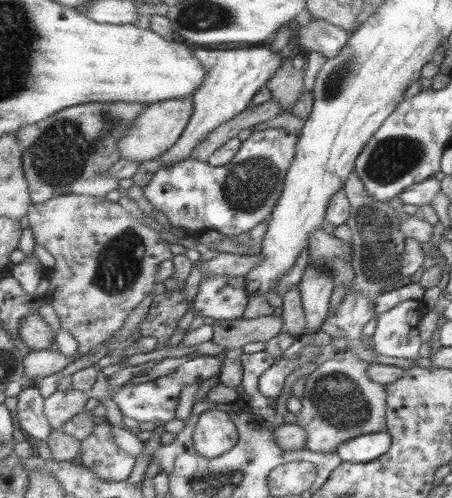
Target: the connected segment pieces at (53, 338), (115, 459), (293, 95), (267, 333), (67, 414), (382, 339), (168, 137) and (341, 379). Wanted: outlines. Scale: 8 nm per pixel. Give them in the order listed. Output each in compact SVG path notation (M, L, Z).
M40 309L36 312L32 310L32 314L24 318L20 332L28 350L52 349L57 342L58 333L49 322L46 322Z
M110 423L94 425L92 434L81 441L82 465L96 472L107 482L123 482L134 468L134 460L128 460L126 452L118 448Z
M288 54L276 74L266 82L271 98L280 104L283 110L293 108L304 88L304 69L296 69L292 65L293 56Z
M264 315L254 319L215 320L212 343L226 350L238 349L249 343L263 342L267 344L280 333L282 317Z
M75 388L59 390L56 394L47 398L46 416L48 416L55 430L61 430L70 422L75 414L84 410L88 399L89 392L80 391Z
M408 299L377 317L374 349L380 356L414 360L420 352L418 324L429 308L422 299Z
M192 96L162 100L162 102L148 105L136 117L136 122L132 123L128 133L120 138L120 142L116 143L116 148L120 152L120 159L126 158L130 162L140 162L141 165L143 162L154 160L162 156L164 152L168 152L182 135L182 131L186 128L193 110Z
M345 350L322 363L306 380L302 409L296 413L296 424L308 434L306 449L312 452L336 451L340 442L346 442L363 434L386 431L386 385L372 382L366 374L370 364L357 361Z

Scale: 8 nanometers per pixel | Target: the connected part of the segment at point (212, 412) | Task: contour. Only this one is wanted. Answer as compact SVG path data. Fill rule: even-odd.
M214 408L202 412L194 428L194 450L206 458L216 458L228 452L239 439L230 412Z

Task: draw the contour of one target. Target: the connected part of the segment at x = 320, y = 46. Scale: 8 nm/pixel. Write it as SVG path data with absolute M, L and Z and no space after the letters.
M312 19L305 26L295 25L297 46L334 58L348 42L351 33L322 19Z

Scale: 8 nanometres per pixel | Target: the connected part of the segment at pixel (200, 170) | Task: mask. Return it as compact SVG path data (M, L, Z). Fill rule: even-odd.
M267 128L254 131L242 141L239 151L228 164L212 166L193 158L184 159L174 165L160 167L152 180L143 188L148 202L166 215L172 227L185 229L195 236L208 231L218 231L229 236L249 232L264 220L271 219L272 212L282 194L286 173L294 161L300 132L286 132L282 128Z

